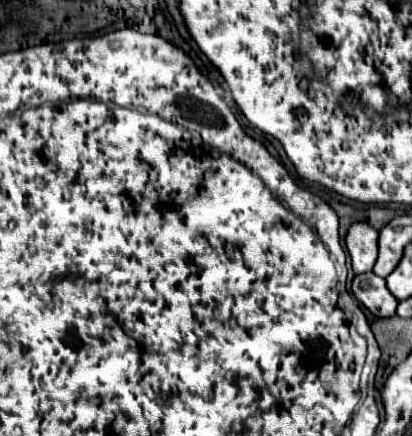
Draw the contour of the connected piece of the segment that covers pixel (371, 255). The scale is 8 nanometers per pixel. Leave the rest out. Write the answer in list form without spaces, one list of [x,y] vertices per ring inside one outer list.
[[[354,223],[344,239],[356,275],[372,271],[378,255],[378,231],[368,223]]]

